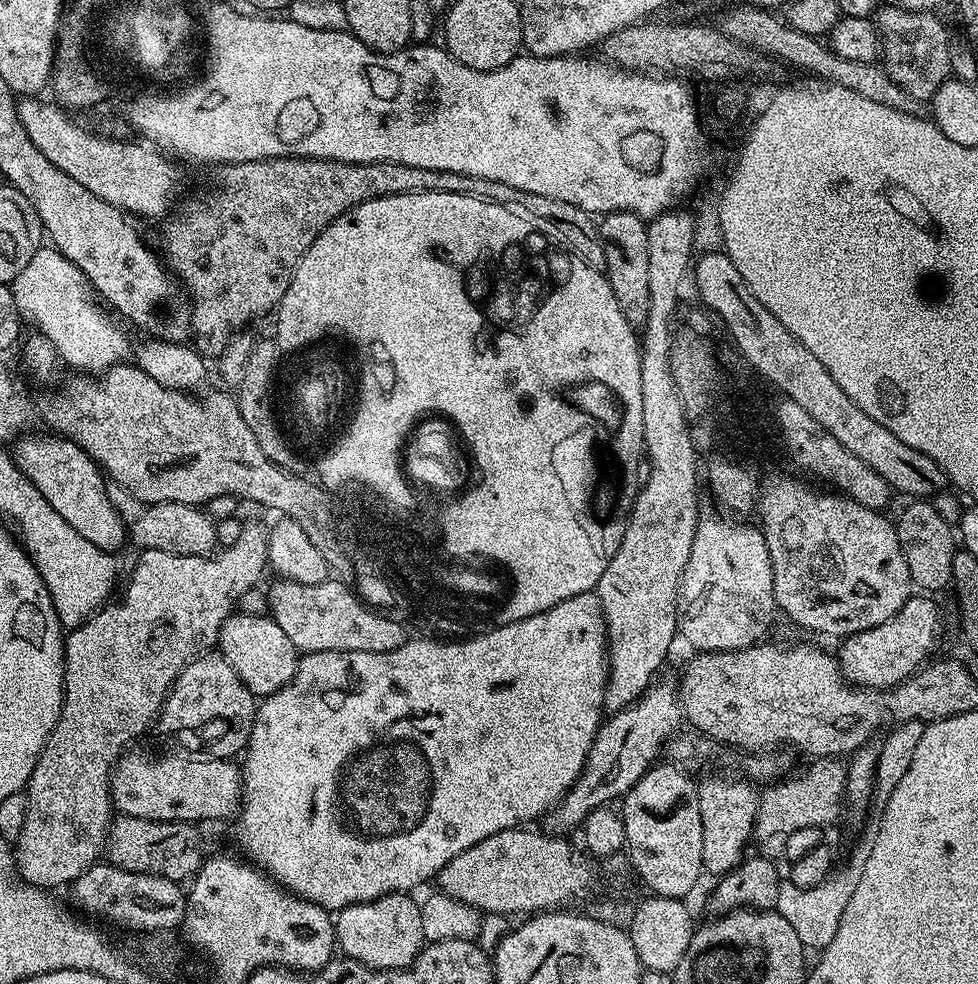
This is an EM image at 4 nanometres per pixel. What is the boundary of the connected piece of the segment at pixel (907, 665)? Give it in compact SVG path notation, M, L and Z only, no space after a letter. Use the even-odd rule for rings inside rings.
M913 594L894 618L847 637L838 651L840 673L845 681L857 688L883 690L895 688L908 677L915 676L935 650L936 635L940 632L940 608L932 600L935 599L928 594Z

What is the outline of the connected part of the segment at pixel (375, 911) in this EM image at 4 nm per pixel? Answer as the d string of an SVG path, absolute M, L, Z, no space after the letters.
M392 892L389 896L379 896L377 900L368 900L364 904L351 904L348 908L339 909L334 916L336 944L345 957L357 960L367 968L407 968L416 961L420 949L425 947L424 931L422 930L422 914L420 904L412 901L408 894Z

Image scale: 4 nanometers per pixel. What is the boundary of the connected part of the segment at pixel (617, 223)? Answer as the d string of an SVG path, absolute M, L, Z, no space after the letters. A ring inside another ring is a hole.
M609 212L599 221L598 231L604 244L604 268L614 290L614 298L618 298L618 306L622 306L622 314L626 314L633 328L643 329L650 310L648 224L635 212Z

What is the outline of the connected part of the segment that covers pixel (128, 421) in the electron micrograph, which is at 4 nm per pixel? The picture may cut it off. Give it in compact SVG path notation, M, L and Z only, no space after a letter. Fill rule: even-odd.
M121 362L112 365L103 374L97 375L100 376L97 380L92 377L95 376L92 374L76 374L74 375L76 377L57 396L50 397L44 404L44 416L56 427L53 429L75 442L87 456L91 456L107 474L113 485L115 485L114 483L121 484L134 499L141 500L141 505L144 506L165 504L166 502L204 506L208 501L219 496L235 496L241 501L253 500L254 503L261 504L264 508L273 508L274 511L280 512L276 514L283 514L288 518L305 518L304 516L311 517L313 515L312 492L308 489L307 482L299 480L291 471L276 467L276 463L264 453L262 446L258 446L258 438L254 438L254 434L250 434L250 426L246 426L240 413L240 405L233 397L232 400L228 396L212 396L209 400L195 400L195 395L189 394L187 391L167 388L162 382L154 382L154 378L150 378L150 374L146 374L135 363L128 363Z

